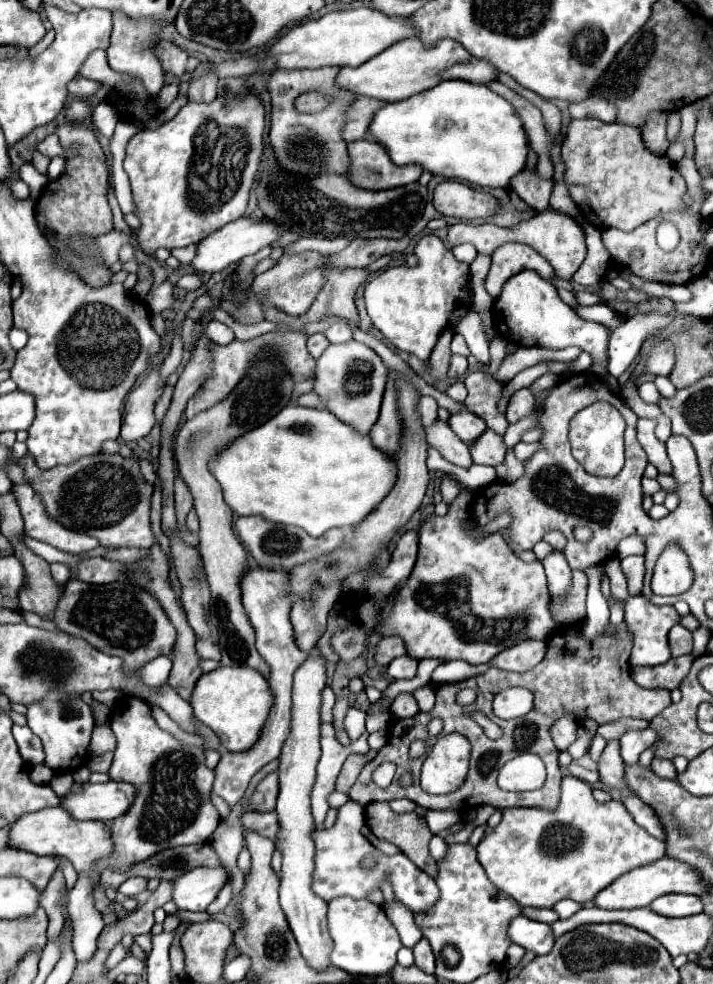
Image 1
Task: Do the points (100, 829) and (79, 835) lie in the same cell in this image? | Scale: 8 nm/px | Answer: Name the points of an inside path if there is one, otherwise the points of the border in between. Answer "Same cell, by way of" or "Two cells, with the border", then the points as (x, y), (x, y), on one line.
Same cell, by way of (90, 837)

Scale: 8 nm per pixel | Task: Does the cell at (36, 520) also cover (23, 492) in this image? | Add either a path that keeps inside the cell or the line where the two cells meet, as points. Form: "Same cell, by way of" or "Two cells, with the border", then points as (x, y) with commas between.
Same cell, by way of (34, 505)

